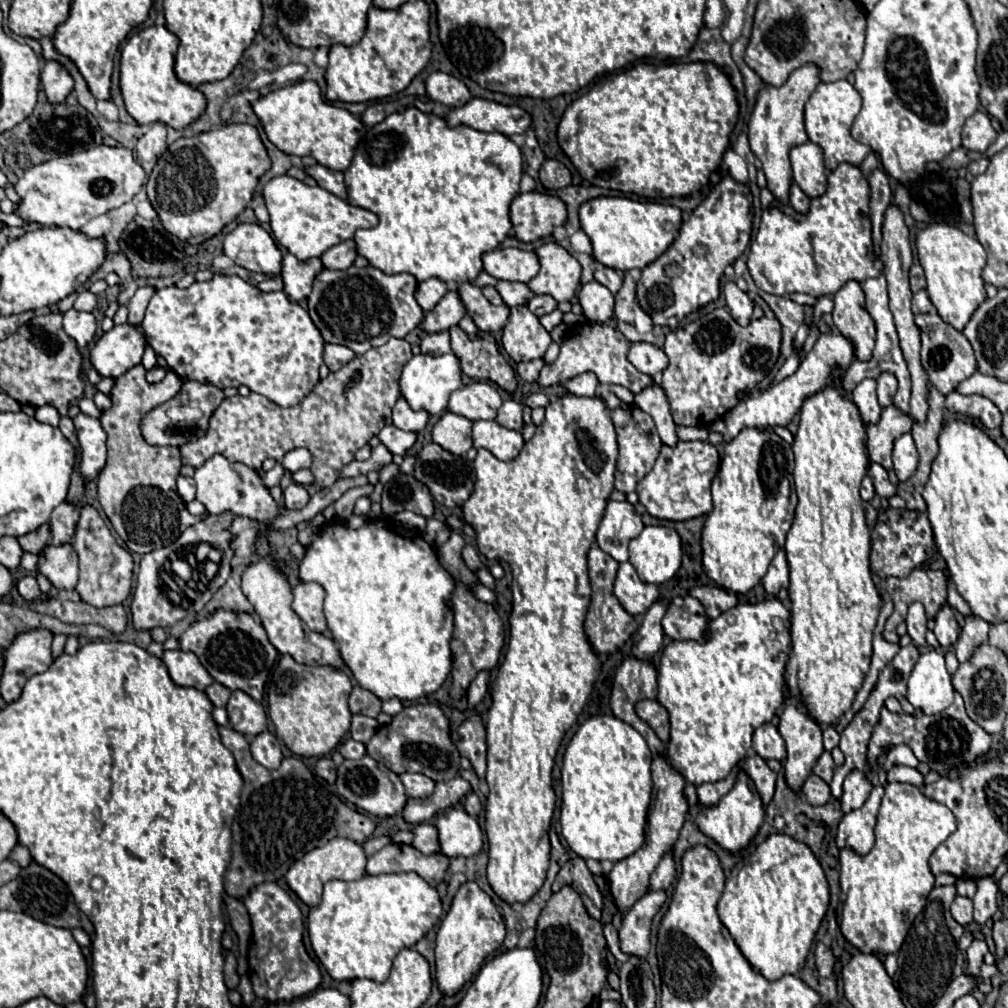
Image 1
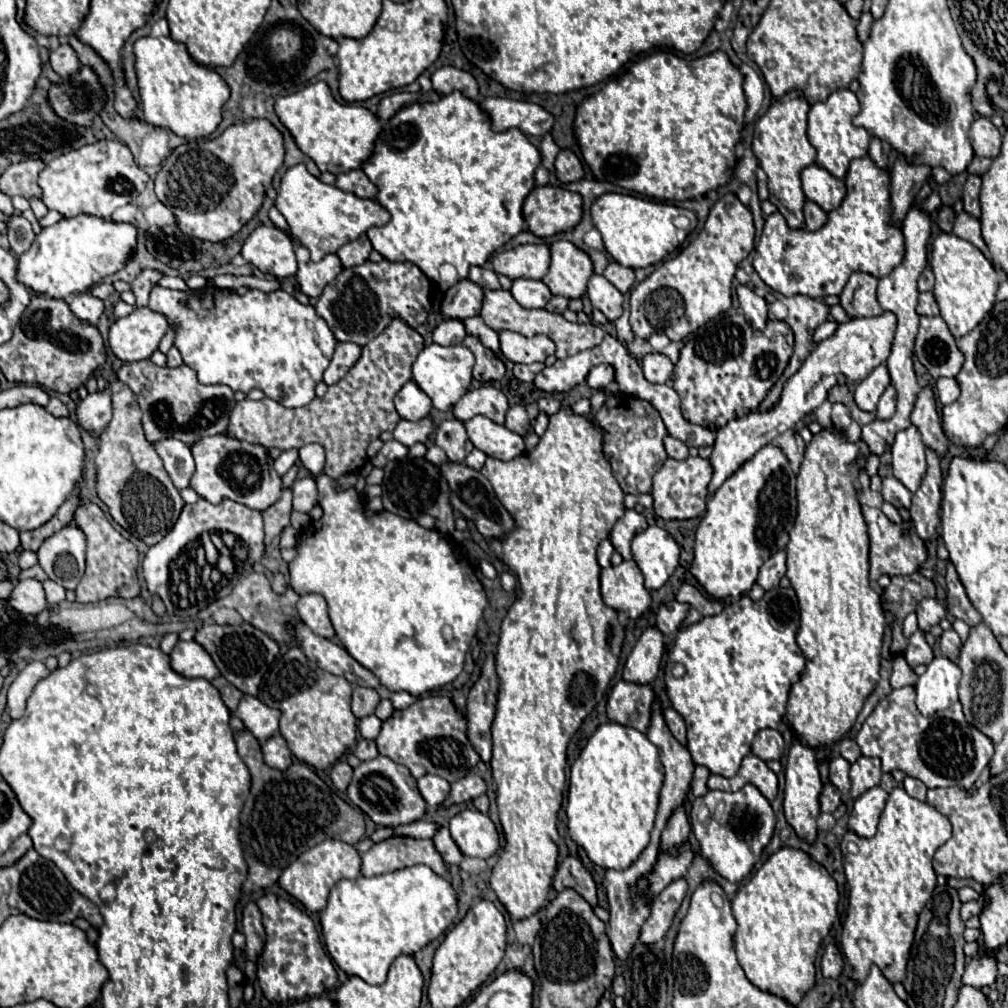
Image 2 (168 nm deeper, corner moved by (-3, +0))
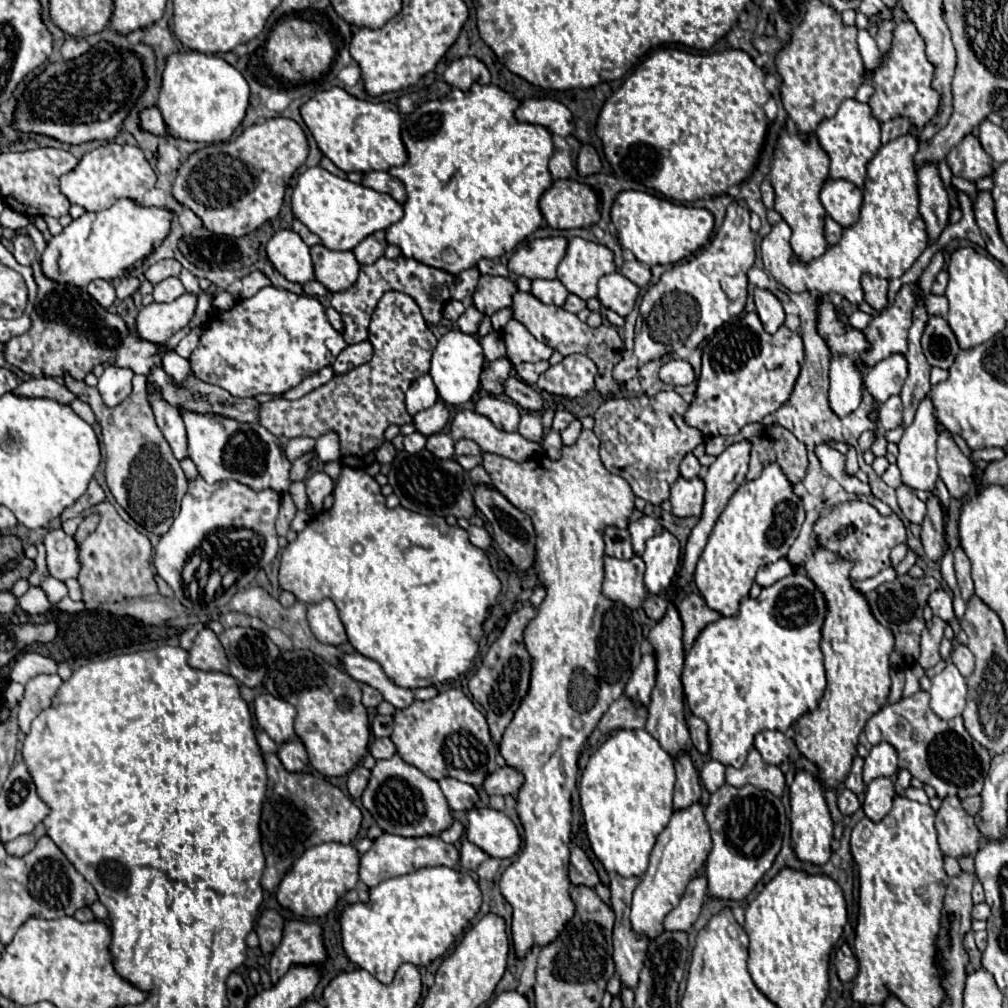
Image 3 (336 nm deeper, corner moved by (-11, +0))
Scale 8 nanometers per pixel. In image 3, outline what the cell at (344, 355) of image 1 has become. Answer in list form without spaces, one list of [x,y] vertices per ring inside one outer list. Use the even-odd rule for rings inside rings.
[[[369,342],[351,344],[351,346],[347,346],[347,348],[337,356],[337,360],[333,362],[333,372],[335,372],[335,376],[347,374],[347,372],[351,372],[353,368],[369,362],[371,356],[373,356],[373,348],[371,348]]]

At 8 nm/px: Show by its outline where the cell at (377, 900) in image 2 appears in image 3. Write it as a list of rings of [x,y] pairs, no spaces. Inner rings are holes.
[[[421,868],[417,872],[397,876],[383,880],[381,884],[369,888],[369,900],[367,902],[355,902],[355,904],[345,904],[345,908],[339,914],[339,926],[341,926],[341,942],[347,958],[373,974],[379,982],[391,984],[395,970],[411,962],[415,966],[427,966],[435,958],[443,956],[463,934],[465,926],[471,922],[471,918],[479,912],[481,906],[481,892],[477,882],[465,874],[457,872],[451,868]]]

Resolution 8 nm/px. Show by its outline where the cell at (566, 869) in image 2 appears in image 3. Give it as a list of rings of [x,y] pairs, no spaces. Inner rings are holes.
[[[581,848],[571,850],[571,864],[569,864],[569,880],[575,886],[589,886],[595,888],[599,884],[599,876],[589,862],[587,854]]]

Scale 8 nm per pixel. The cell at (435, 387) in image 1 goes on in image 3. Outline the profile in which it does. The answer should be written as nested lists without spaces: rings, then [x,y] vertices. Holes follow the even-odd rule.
[[[451,330],[439,340],[439,344],[431,356],[429,376],[433,378],[441,400],[445,404],[459,406],[459,404],[465,404],[467,400],[471,400],[471,396],[479,388],[481,368],[483,368],[481,344],[473,336],[463,336],[463,332],[459,332],[459,330]]]

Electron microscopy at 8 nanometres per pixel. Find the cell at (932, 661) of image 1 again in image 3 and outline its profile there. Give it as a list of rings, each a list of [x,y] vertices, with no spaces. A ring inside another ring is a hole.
[[[947,662],[945,670],[931,680],[929,694],[931,694],[929,706],[939,718],[949,720],[963,712],[967,682],[953,662]]]

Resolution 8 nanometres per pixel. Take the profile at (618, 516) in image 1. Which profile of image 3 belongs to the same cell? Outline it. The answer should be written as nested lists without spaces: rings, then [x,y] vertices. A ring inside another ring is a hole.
[[[643,516],[637,522],[631,522],[629,524],[629,534],[631,534],[631,544],[633,544],[635,554],[641,556],[643,550],[645,550],[645,540],[659,534],[661,530],[663,530],[661,524],[655,518],[649,518],[649,516]]]

